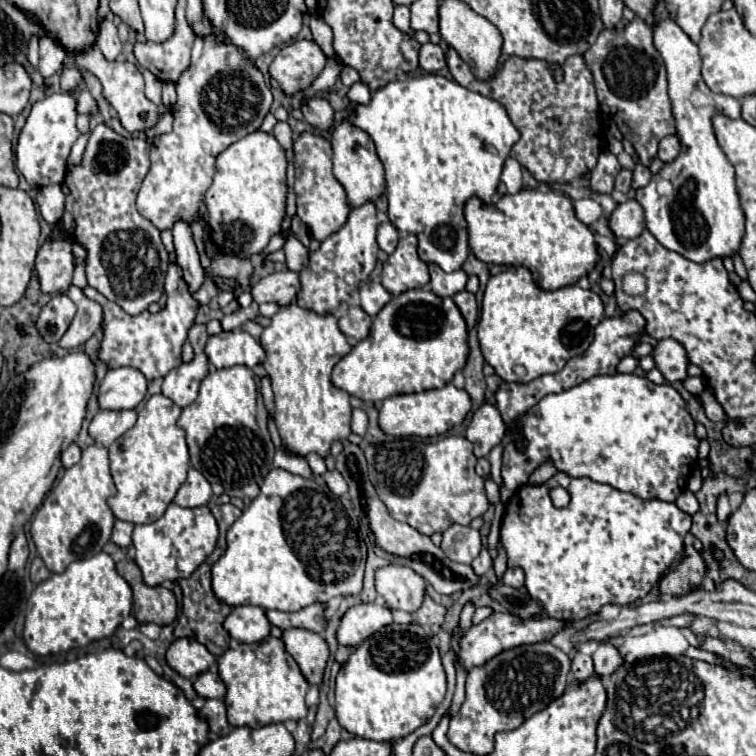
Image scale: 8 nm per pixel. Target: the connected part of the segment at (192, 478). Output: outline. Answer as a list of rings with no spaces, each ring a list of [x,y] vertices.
[[[191,467],[187,481],[179,487],[173,501],[181,507],[201,507],[201,505],[207,505],[211,497],[213,497],[213,491],[209,481],[197,469]]]

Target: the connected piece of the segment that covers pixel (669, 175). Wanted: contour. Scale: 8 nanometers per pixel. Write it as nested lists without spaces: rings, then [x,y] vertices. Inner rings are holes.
[[[659,1],[655,7],[655,21],[653,37],[655,47],[667,65],[669,97],[673,103],[681,153],[675,157],[675,161],[665,163],[659,173],[651,175],[651,181],[637,189],[635,199],[645,211],[647,229],[667,249],[695,263],[705,263],[713,257],[733,257],[739,251],[745,233],[745,217],[735,187],[733,165],[717,145],[711,119],[717,113],[723,113],[729,119],[741,117],[741,103],[735,97],[713,93],[705,85],[697,45],[675,21],[671,21],[663,1]],[[661,179],[667,179],[673,185],[673,193],[667,197],[657,193],[657,183]]]

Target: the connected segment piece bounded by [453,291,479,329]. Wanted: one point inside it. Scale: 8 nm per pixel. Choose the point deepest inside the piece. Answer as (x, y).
(465, 301)

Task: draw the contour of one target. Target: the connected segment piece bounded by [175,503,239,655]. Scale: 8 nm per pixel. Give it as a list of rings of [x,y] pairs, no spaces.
[[[227,503],[227,505],[211,505],[211,513],[213,513],[213,517],[217,519],[217,525],[219,525],[217,547],[197,567],[197,571],[189,579],[181,579],[179,581],[181,591],[183,591],[183,607],[181,607],[181,615],[179,615],[177,623],[175,623],[175,637],[193,637],[199,643],[203,643],[213,655],[221,655],[229,647],[229,633],[223,629],[223,621],[231,613],[231,607],[215,599],[213,589],[211,589],[211,567],[221,557],[221,553],[225,553],[225,533],[233,525],[233,521],[239,517],[239,511],[231,503]]]

